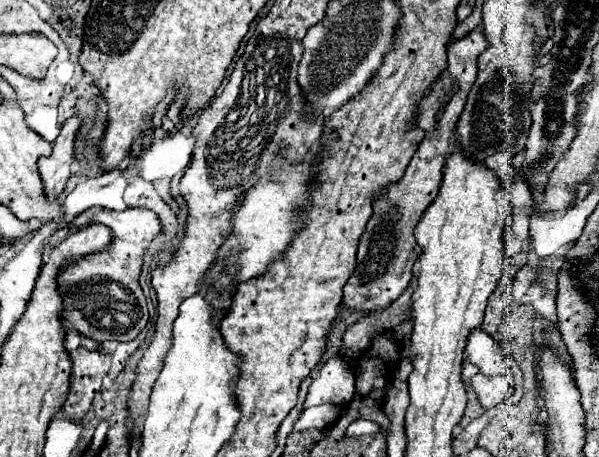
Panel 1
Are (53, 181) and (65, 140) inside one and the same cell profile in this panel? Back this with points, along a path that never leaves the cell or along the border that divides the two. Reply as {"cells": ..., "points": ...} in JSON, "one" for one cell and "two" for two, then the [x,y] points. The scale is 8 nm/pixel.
{"cells":"one","points":[[50,177]]}

